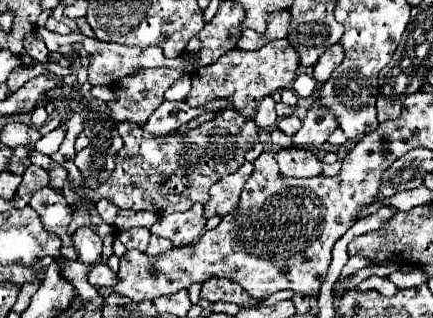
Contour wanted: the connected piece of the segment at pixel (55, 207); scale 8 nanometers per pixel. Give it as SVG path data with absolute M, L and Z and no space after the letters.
M41 188L33 194L29 204L39 214L45 230L57 234L63 240L63 246L73 246L73 240L67 234L67 226L71 222L73 208L65 202L65 198L61 194L57 194L53 188Z

